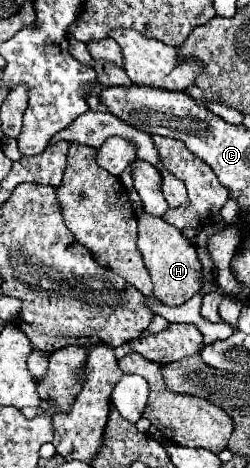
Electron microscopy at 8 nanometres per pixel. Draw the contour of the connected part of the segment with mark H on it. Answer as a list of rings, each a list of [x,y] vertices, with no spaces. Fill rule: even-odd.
[[[139,210],[137,222],[139,222],[137,250],[141,252],[145,268],[151,274],[155,298],[165,306],[173,306],[173,308],[185,304],[193,294],[199,292],[199,284],[203,284],[203,274],[201,274],[203,268],[199,264],[195,248],[191,248],[191,244],[187,244],[187,240],[179,236],[179,230],[167,224],[163,218],[157,218],[147,214],[145,210]]]

